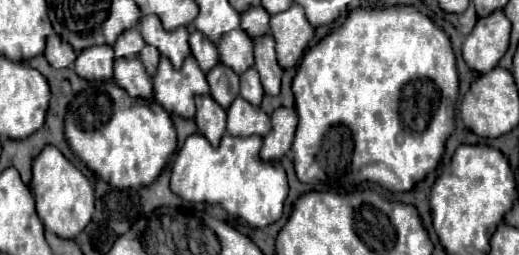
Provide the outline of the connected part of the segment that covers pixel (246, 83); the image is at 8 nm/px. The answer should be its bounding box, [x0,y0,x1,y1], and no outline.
[241,67,265,105]

